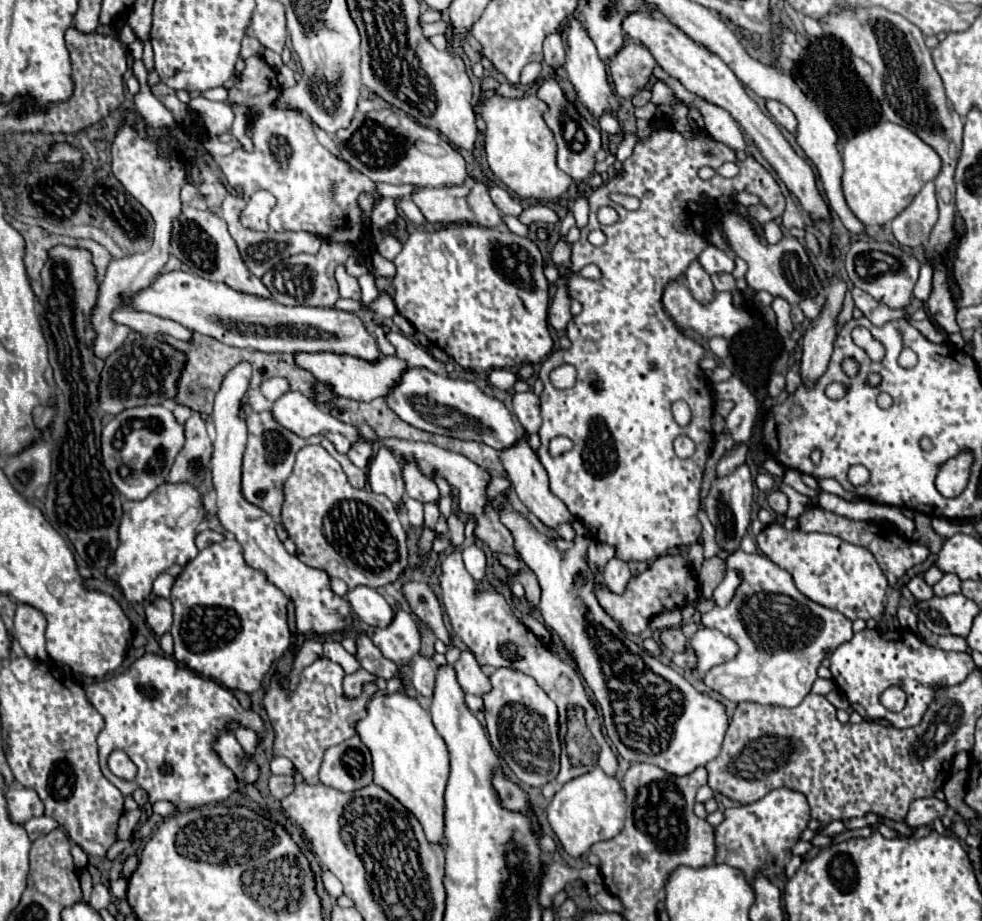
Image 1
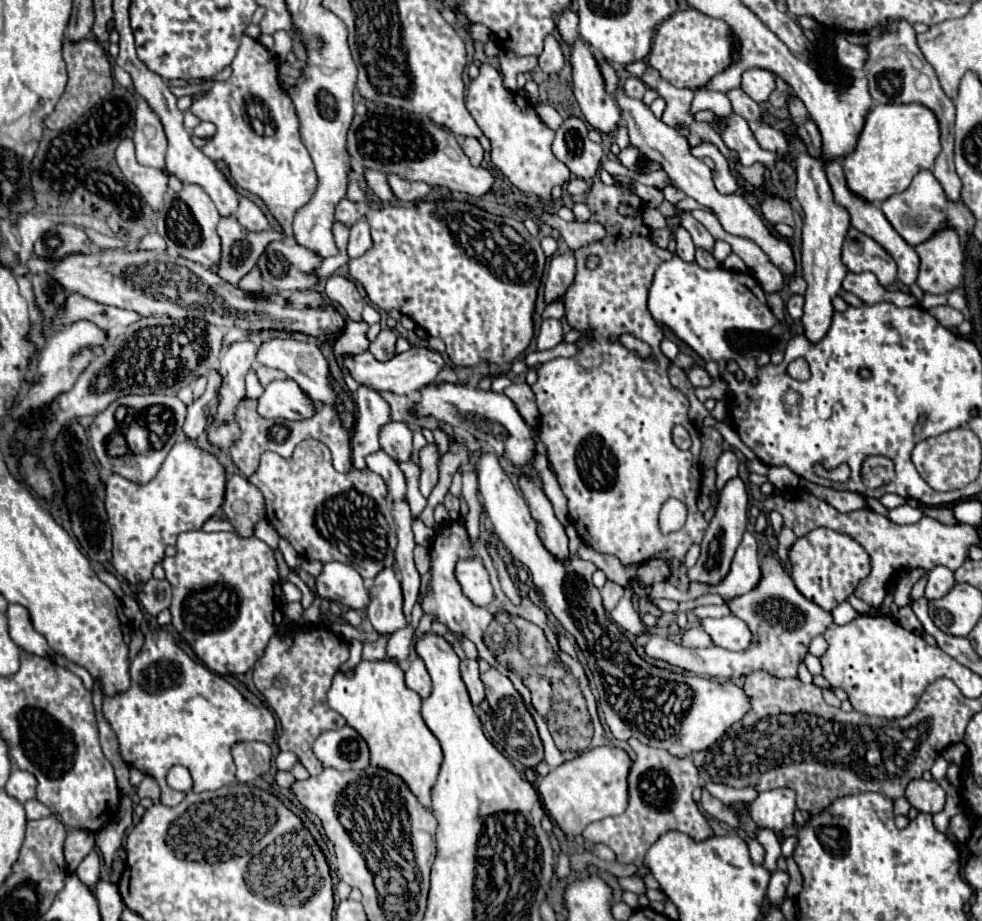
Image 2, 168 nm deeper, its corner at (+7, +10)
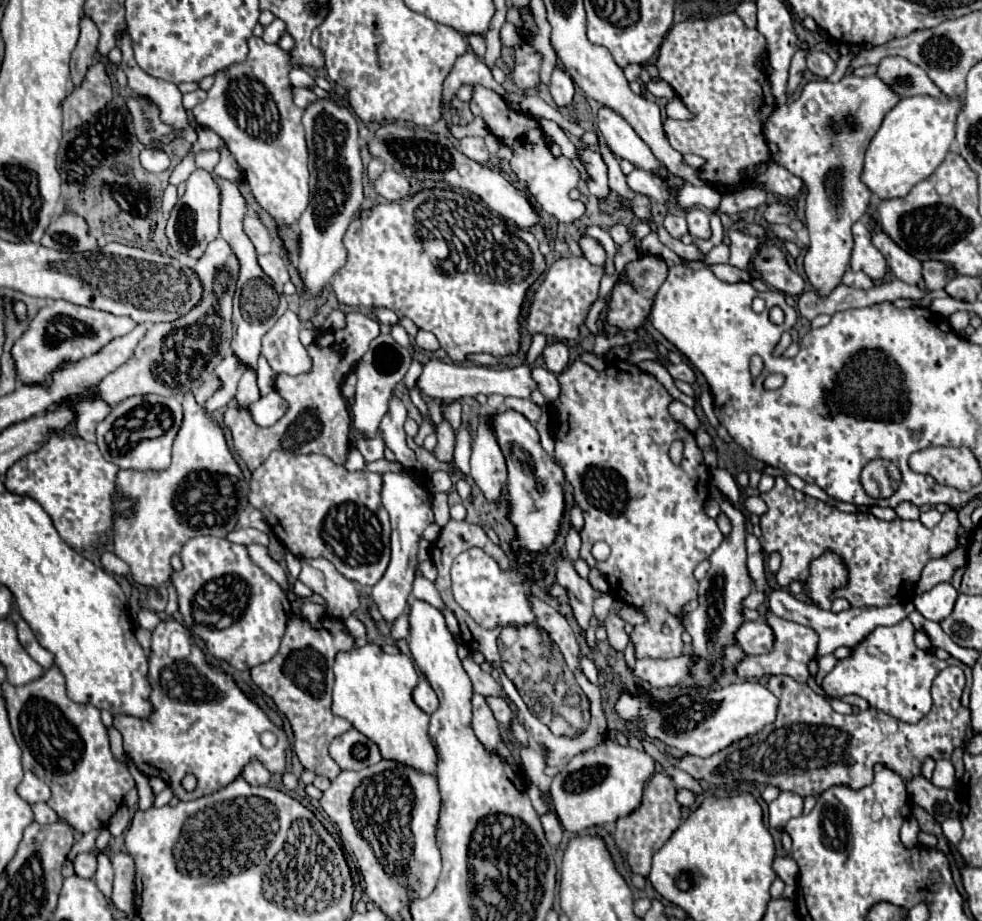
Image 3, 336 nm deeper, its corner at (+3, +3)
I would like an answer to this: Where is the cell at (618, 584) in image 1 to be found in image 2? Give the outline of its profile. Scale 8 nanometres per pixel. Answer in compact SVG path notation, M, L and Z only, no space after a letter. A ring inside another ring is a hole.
M607 582L605 588L601 590L601 596L603 596L603 608L607 612L611 612L617 606L617 602L621 600L621 596L623 596L623 588L619 584L615 584L615 582Z

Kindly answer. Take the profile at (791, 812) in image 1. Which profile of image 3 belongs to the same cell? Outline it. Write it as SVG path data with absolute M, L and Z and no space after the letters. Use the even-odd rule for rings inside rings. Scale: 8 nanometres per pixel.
M781 791L775 801L769 803L769 827L783 829L789 819L799 817L803 811L803 797L791 791Z

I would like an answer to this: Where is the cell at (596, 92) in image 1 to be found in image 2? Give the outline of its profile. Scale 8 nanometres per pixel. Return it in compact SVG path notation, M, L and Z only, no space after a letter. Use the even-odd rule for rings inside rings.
M575 42L575 46L571 48L571 64L575 98L581 106L583 116L595 130L613 134L619 126L621 112L615 106L615 100L603 90L599 66L595 66L593 52L585 42Z

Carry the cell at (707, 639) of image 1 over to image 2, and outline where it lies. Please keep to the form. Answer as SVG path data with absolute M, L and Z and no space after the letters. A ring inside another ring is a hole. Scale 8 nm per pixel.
M737 616L723 618L705 618L703 630L713 638L713 642L727 650L745 650L753 642L753 634L749 626Z

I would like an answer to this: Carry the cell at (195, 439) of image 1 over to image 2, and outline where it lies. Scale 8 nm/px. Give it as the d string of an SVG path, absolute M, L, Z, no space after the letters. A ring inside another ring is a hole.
M209 370L205 394L199 400L195 400L187 410L187 418L183 426L187 438L197 440L197 436L205 430L211 410L215 410L219 404L219 388L221 388L221 374L217 370Z

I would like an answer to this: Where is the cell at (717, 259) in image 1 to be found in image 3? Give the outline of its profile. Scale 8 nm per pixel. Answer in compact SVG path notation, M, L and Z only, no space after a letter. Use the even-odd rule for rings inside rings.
M701 209L687 211L687 225L689 225L689 233L695 239L709 239L711 237L709 215L705 211L701 211Z

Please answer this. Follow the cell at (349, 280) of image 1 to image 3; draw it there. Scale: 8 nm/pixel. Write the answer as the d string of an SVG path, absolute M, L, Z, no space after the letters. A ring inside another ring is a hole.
M355 311L347 313L347 327L343 331L319 337L319 339L333 339L331 347L323 349L319 341L313 341L313 353L311 353L313 371L297 377L279 375L275 379L275 389L287 399L289 411L273 427L263 429L255 425L245 407L229 407L225 411L225 425L231 429L235 453L249 467L251 473L269 457L271 451L287 451L289 455L323 453L337 465L343 465L347 461L351 415L341 395L341 383L343 377L355 369L355 363L369 349L369 341L373 341L377 335L379 335L379 323L373 317ZM337 337L343 337L343 341L337 343Z

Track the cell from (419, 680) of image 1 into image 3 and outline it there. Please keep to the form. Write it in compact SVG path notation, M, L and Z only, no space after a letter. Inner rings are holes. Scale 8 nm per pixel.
M421 679L421 681L417 683L417 687L413 689L413 699L415 699L415 703L417 703L425 713L433 713L433 711L439 707L437 695L435 695L435 691L431 689L431 685L429 685L427 679Z

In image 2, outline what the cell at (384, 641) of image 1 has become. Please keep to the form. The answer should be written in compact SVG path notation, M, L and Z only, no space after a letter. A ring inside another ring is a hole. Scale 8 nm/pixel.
M395 566L381 570L369 588L367 618L379 634L391 634L407 624L403 616L401 584L395 576Z

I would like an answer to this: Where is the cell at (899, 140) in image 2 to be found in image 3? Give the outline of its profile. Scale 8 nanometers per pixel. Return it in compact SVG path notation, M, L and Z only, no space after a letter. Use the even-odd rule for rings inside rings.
M927 95L907 97L899 101L883 119L877 135L865 153L861 181L879 199L905 197L913 185L927 179L945 159L955 139L955 119L961 99L933 99Z

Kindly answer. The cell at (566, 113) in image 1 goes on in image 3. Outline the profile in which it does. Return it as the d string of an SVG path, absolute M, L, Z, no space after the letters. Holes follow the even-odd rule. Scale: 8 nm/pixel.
M579 147L577 155L579 155L579 159L585 165L585 171L589 175L589 179L587 179L589 193L593 193L597 199L603 201L609 195L607 165L603 161L603 155L595 149L589 149L589 147Z

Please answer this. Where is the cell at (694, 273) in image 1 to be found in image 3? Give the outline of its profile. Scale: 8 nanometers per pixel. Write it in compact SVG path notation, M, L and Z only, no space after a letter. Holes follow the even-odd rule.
M667 215L667 217L665 217L665 229L667 229L669 235L675 237L675 239L681 239L683 235L687 235L689 229L687 229L685 215Z

